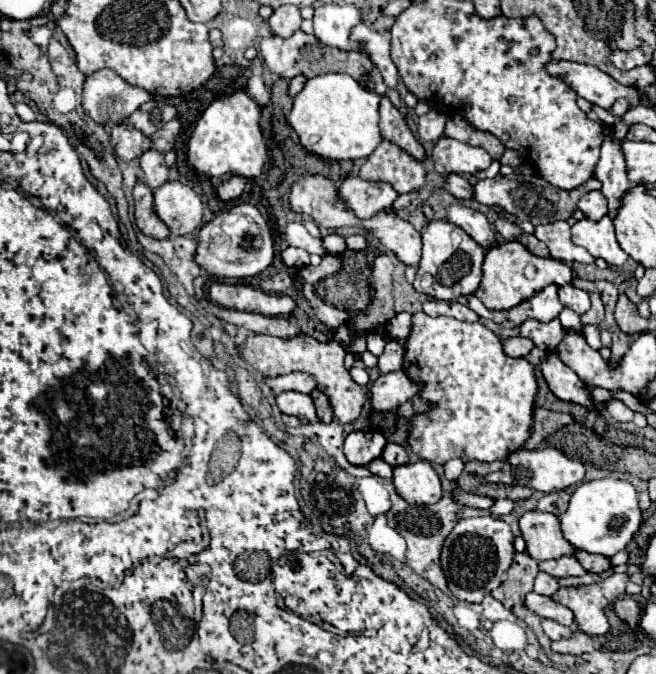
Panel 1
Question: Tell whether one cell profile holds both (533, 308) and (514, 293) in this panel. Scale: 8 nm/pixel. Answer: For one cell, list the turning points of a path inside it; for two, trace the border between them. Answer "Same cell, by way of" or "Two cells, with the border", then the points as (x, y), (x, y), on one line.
Two cells, with the border (474, 294), (490, 311), (505, 311), (520, 305), (522, 301), (532, 298), (536, 293), (544, 289), (546, 285), (554, 284), (559, 286)

